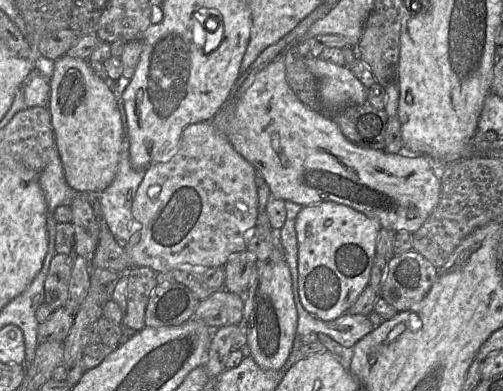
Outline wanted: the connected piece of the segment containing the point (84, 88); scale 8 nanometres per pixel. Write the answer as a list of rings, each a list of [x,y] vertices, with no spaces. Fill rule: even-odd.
[[[65,54],[47,67],[50,68],[48,110],[66,181],[78,192],[99,194],[114,180],[122,148],[123,126],[117,97],[112,91],[110,83],[100,79],[93,73],[88,60]]]

